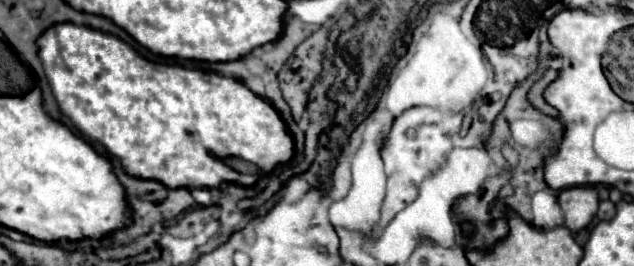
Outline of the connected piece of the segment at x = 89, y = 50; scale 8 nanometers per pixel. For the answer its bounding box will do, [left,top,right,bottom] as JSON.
[36,22,294,188]

